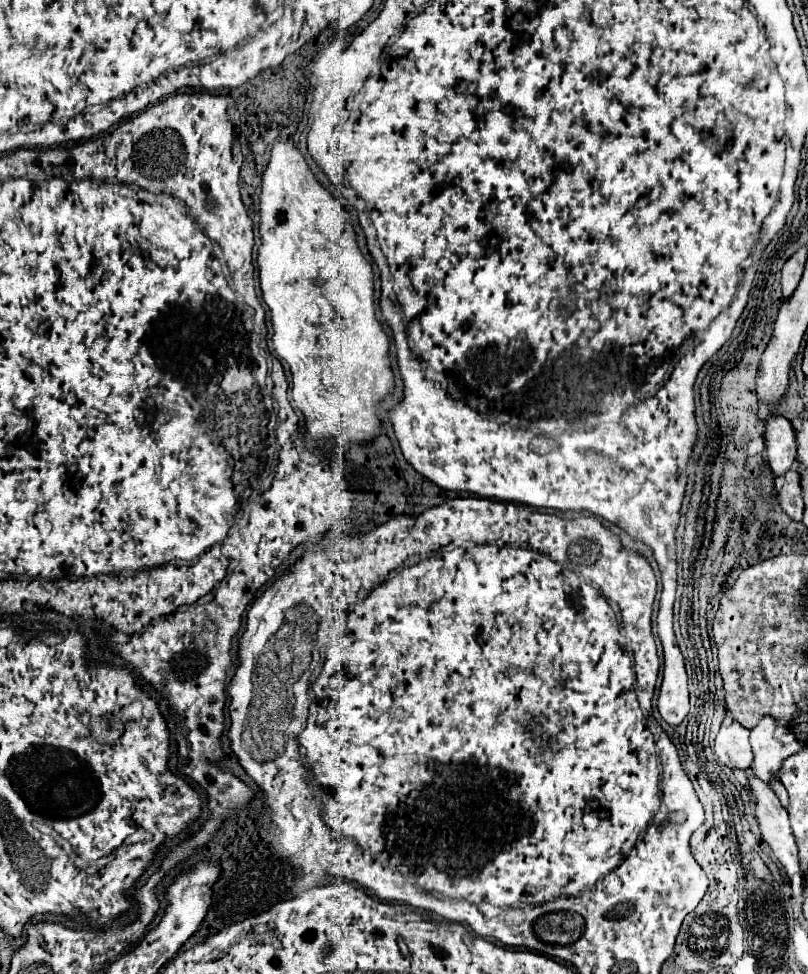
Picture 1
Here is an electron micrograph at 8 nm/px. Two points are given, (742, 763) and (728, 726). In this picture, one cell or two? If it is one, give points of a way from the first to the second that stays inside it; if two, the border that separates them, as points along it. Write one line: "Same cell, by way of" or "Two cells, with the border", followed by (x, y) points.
Same cell, by way of (730, 745)

